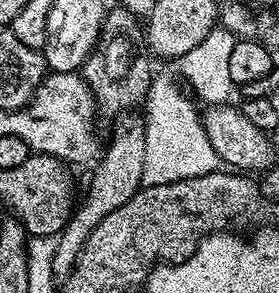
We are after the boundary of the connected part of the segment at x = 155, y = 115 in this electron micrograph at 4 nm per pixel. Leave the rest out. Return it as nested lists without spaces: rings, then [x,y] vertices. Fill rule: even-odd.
[[[154,76],[149,96],[143,102],[145,118],[145,154],[142,186],[169,184],[183,177],[198,177],[218,168],[217,153],[207,137],[202,114],[189,102],[189,97],[173,85],[169,77]]]

